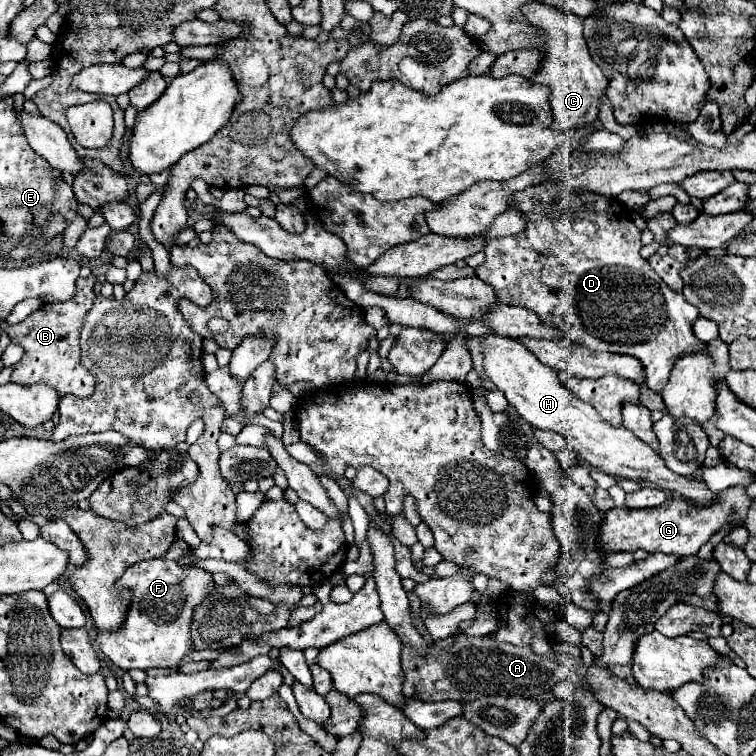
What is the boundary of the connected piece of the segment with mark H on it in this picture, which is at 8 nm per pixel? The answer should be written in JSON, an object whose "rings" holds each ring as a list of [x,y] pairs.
{"rings":[[[485,333],[481,339],[481,353],[483,353],[483,367],[489,381],[505,393],[509,405],[533,427],[537,429],[551,429],[565,437],[565,441],[577,451],[581,459],[599,467],[605,473],[627,477],[627,479],[643,479],[651,481],[653,485],[671,491],[673,495],[687,497],[697,505],[707,505],[715,499],[715,493],[707,489],[705,483],[699,483],[691,477],[679,477],[671,473],[663,459],[643,441],[639,441],[631,431],[625,427],[613,427],[595,413],[591,405],[581,401],[579,397],[571,395],[569,389],[559,381],[557,371],[543,365],[527,347],[513,337]]]}

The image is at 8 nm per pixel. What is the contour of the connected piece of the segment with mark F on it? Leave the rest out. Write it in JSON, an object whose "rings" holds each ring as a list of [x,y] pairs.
{"rings":[[[149,559],[127,567],[119,579],[119,587],[133,591],[133,601],[123,627],[115,633],[97,631],[101,651],[121,669],[179,669],[183,659],[195,651],[191,639],[191,621],[195,607],[215,593],[215,583],[209,571],[181,567],[169,559]]]}

